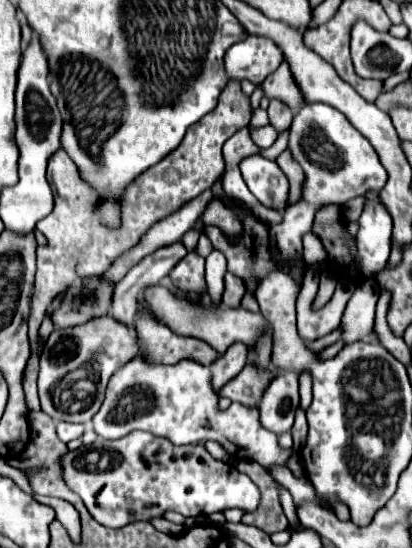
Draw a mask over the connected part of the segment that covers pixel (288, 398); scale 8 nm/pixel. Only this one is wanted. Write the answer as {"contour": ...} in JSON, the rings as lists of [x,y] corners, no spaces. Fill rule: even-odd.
{"contour":[[[277,374],[265,390],[259,404],[259,422],[273,434],[285,434],[293,426],[295,410],[299,406],[297,374]]]}

